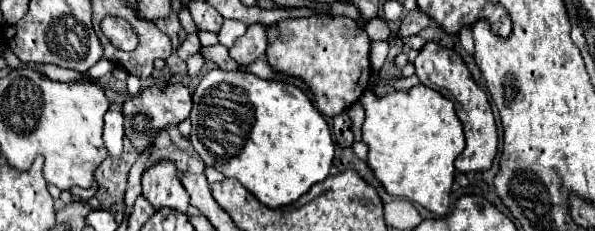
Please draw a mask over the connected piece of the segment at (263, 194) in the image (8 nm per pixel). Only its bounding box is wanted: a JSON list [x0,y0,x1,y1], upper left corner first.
[189,70,335,208]

